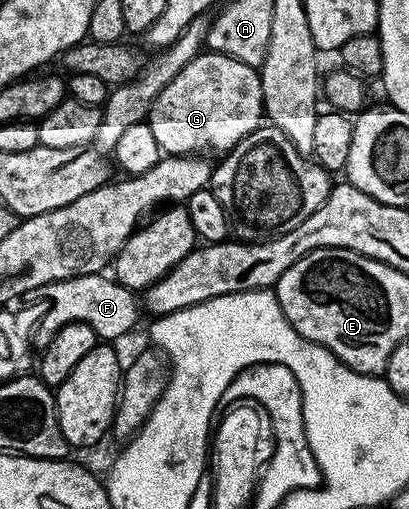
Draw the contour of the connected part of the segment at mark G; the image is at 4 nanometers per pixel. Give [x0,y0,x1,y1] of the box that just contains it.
[148,51,264,155]

